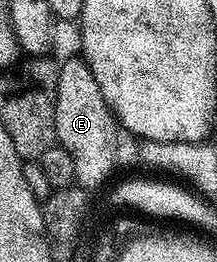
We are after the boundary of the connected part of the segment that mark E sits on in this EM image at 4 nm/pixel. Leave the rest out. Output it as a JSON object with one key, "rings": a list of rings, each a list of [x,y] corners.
{"rings":[[[83,57],[69,59],[65,64],[62,62],[58,66],[58,89],[54,109],[56,142],[63,149],[67,149],[67,153],[71,153],[71,162],[75,165],[76,186],[86,189],[101,186],[104,188],[110,182],[109,174],[112,173],[113,166],[117,163],[117,131],[119,132],[119,124],[117,116],[113,114],[112,109],[107,105],[103,92],[99,90],[99,85],[95,85],[95,73],[91,73],[91,69]]]}

